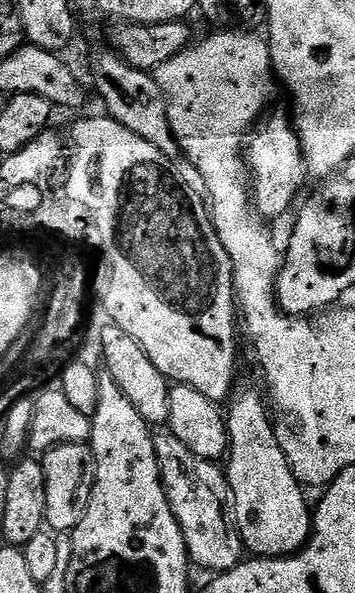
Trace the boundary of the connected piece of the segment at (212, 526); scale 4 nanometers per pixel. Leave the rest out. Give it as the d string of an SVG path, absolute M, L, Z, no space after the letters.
M162 427L154 433L156 459L160 463L162 472L162 486L166 488L166 498L172 507L172 515L180 523L180 531L186 540L186 550L190 552L190 560L202 569L211 569L211 574L227 573L242 564L244 560L244 546L242 536L238 534L238 527L234 523L234 496L232 487L226 478L226 470L217 461L209 461L196 451L192 451L168 427Z

